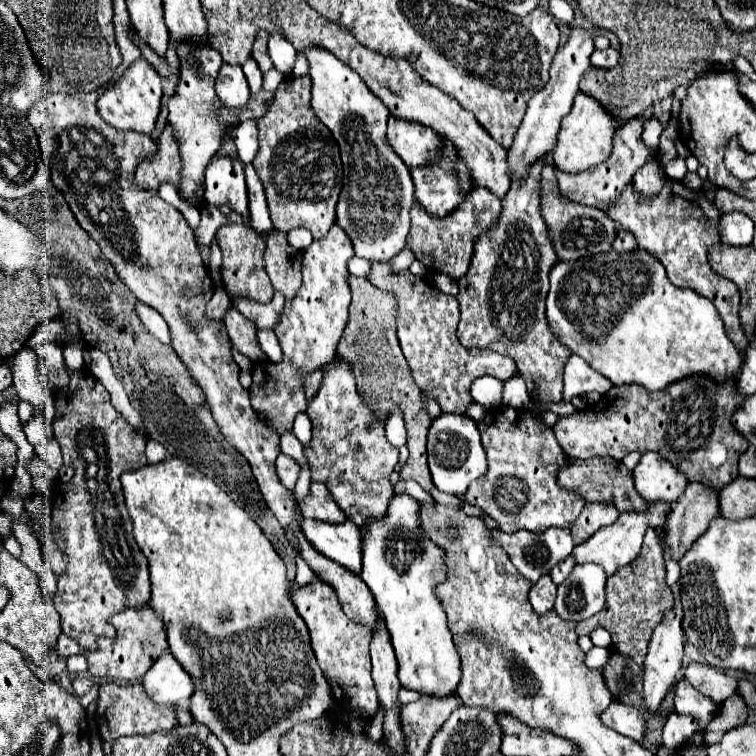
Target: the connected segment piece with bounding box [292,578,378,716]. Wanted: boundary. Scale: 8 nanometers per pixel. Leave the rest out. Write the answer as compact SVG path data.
M314 578L308 586L292 588L292 600L298 614L304 618L310 636L312 636L312 650L316 654L318 666L324 672L324 678L332 686L332 696L342 708L362 708L366 716L374 716L378 710L378 696L374 690L374 680L370 676L370 628L352 622L340 608L336 600L336 592Z

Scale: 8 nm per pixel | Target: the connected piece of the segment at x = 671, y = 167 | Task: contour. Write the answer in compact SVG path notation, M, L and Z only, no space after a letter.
M674 158L674 160L670 160L668 164L664 164L664 172L666 172L666 176L668 176L670 180L682 182L682 178L684 178L684 174L686 174L686 164L684 164L684 160Z

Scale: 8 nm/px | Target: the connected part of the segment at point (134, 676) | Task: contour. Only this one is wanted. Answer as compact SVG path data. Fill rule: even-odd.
M150 606L142 608L128 608L116 616L112 616L112 624L116 628L116 638L110 650L86 650L78 642L70 640L66 634L58 638L56 652L60 658L68 658L72 654L82 654L88 660L88 672L98 678L106 680L142 680L142 676L150 670L154 660L168 650L168 640L166 640L166 630L162 620L158 620L152 612Z

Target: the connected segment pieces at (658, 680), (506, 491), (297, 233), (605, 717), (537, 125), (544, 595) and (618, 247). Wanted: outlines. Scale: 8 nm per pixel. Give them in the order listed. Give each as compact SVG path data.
M674 592L674 608L666 612L662 622L654 628L654 634L648 642L648 654L644 660L644 702L650 712L656 712L662 704L668 688L676 680L676 672L682 668L684 656L684 630L682 630L682 606L680 606L680 592Z
M498 406L486 410L478 422L482 446L488 456L488 472L474 480L466 494L458 496L460 504L470 502L480 506L494 518L502 532L518 530L544 532L548 528L566 528L584 508L584 498L578 492L558 486L558 472L570 464L570 458L558 444L550 426L538 420L530 410Z
M292 228L286 232L286 236L288 236L288 244L292 248L298 248L300 252L304 252L308 248L308 244L312 242L312 236L306 228Z
M612 702L610 708L602 714L602 722L618 734L632 738L636 742L642 742L642 738L646 736L646 720L642 712L630 704Z
M574 26L570 30L566 44L560 46L554 56L548 84L542 90L538 90L532 96L532 100L528 102L528 110L522 120L522 126L516 132L512 148L508 150L508 170L512 176L526 174L526 170L530 168L530 164L534 164L534 160L550 154L550 148L554 148L554 140L556 140L560 122L572 108L574 96L578 94L578 82L580 82L582 74L590 68L590 54L592 52L594 52L594 34L586 28Z
M542 576L532 588L530 588L530 604L536 610L536 614L546 614L554 608L556 600L556 584L550 576Z
M618 228L612 248L614 248L616 252L632 252L632 250L636 250L638 246L636 246L636 240L634 240L634 234L632 234L632 232L628 232L628 230L624 230L624 228Z

